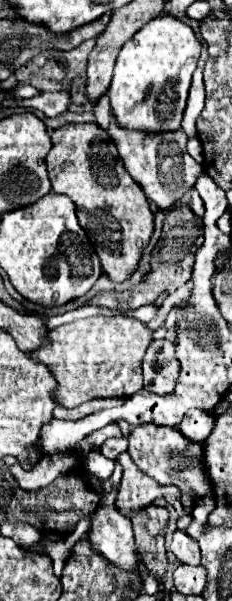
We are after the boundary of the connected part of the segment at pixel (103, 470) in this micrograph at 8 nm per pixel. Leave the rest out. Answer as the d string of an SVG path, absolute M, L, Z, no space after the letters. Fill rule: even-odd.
M92 450L90 454L86 454L84 464L86 464L88 472L92 472L94 476L98 476L100 480L106 480L106 478L110 478L116 462L110 460L110 458L106 458L106 456L102 456L100 450Z

